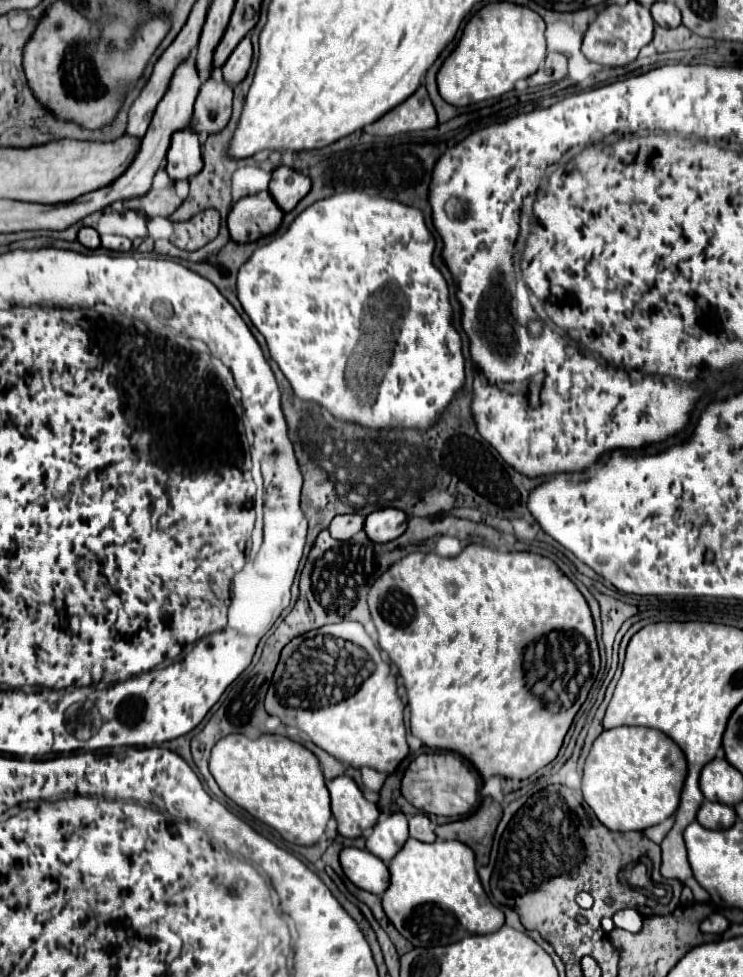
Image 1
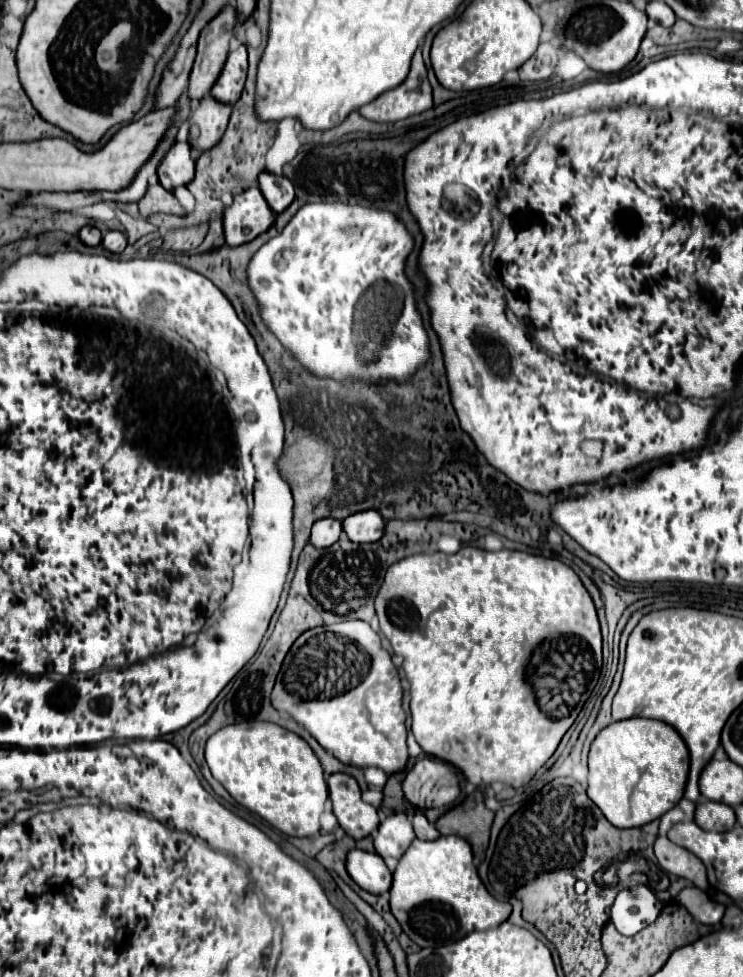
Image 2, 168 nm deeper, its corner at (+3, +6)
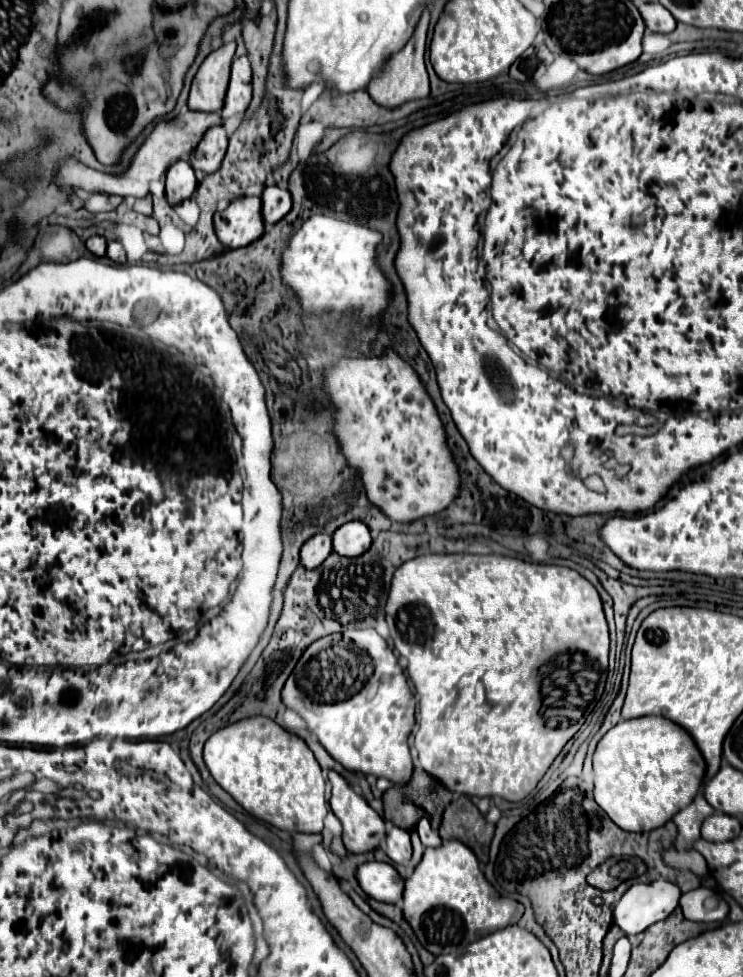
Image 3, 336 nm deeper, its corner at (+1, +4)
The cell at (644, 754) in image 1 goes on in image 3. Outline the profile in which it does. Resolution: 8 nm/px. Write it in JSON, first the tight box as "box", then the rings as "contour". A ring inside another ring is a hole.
{"box":[593,716,705,832],"contour":[[[663,716],[623,720],[597,744],[593,754],[595,802],[607,816],[628,832],[650,832],[669,822],[697,796],[705,758],[691,734]]]}

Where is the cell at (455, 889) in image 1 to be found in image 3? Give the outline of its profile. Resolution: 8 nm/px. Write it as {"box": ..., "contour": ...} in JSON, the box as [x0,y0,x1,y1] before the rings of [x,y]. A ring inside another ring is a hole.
{"box":[403,840,523,956],"contour":[[[459,840],[443,842],[439,848],[427,848],[423,860],[405,882],[403,912],[419,942],[435,956],[463,954],[465,948],[509,924],[517,924],[523,906],[517,900],[503,898],[487,882],[477,856]]]}

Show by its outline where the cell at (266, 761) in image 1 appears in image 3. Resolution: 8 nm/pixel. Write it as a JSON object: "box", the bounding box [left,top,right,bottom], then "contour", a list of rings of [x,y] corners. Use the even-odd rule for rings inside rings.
{"box":[203,716,329,834],"contour":[[[253,716],[217,730],[205,742],[203,760],[215,782],[255,818],[261,818],[287,832],[315,834],[323,830],[323,820],[329,812],[329,806],[325,802],[325,778],[321,774],[321,766],[317,764],[309,746],[299,736],[287,732],[275,720],[269,720],[265,716]]]}

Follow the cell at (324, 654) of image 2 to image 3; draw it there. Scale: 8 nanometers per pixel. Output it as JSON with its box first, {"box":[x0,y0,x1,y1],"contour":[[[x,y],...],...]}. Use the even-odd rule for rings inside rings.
{"box":[283,628,415,786],"contour":[[[373,628],[345,630],[343,634],[329,634],[313,642],[303,652],[283,688],[283,704],[295,710],[307,722],[307,728],[319,738],[333,760],[337,760],[347,770],[387,778],[401,786],[409,782],[413,764],[407,738],[415,724],[415,698],[407,686],[407,678],[395,654]]]}

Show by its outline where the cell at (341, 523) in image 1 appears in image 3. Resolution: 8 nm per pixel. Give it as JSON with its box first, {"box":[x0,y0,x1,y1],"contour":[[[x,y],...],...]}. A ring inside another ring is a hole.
{"box":[299,534,331,570],"contour":[[[315,534],[301,546],[299,552],[299,564],[307,570],[315,570],[323,564],[323,560],[331,554],[331,536],[327,534]]]}

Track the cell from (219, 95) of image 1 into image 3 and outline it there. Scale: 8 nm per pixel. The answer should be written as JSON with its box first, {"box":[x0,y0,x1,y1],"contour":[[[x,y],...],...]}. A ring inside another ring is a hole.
{"box":[191,126,227,174],"contour":[[[215,126],[211,128],[201,144],[195,148],[195,152],[191,154],[191,166],[193,170],[199,170],[203,174],[213,174],[219,170],[223,158],[227,152],[227,134],[223,126]]]}

